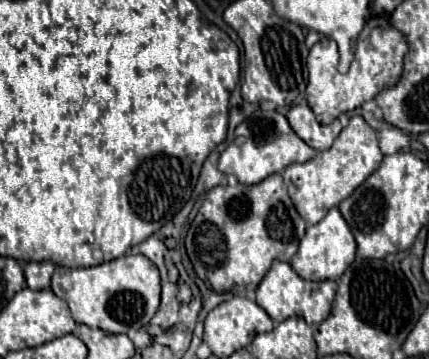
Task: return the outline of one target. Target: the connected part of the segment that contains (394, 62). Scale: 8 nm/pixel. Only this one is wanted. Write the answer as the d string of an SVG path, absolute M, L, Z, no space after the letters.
M373 16L367 20L357 48L355 48L355 58L345 74L337 70L339 54L337 54L337 44L331 38L321 36L321 40L309 50L307 58L307 70L309 70L309 80L307 80L307 104L315 112L317 120L321 124L331 124L339 114L345 114L349 110L355 110L367 100L373 100L377 92L381 92L387 86L393 86L403 70L403 58L407 54L409 46L405 42L405 36L395 30L385 16Z

